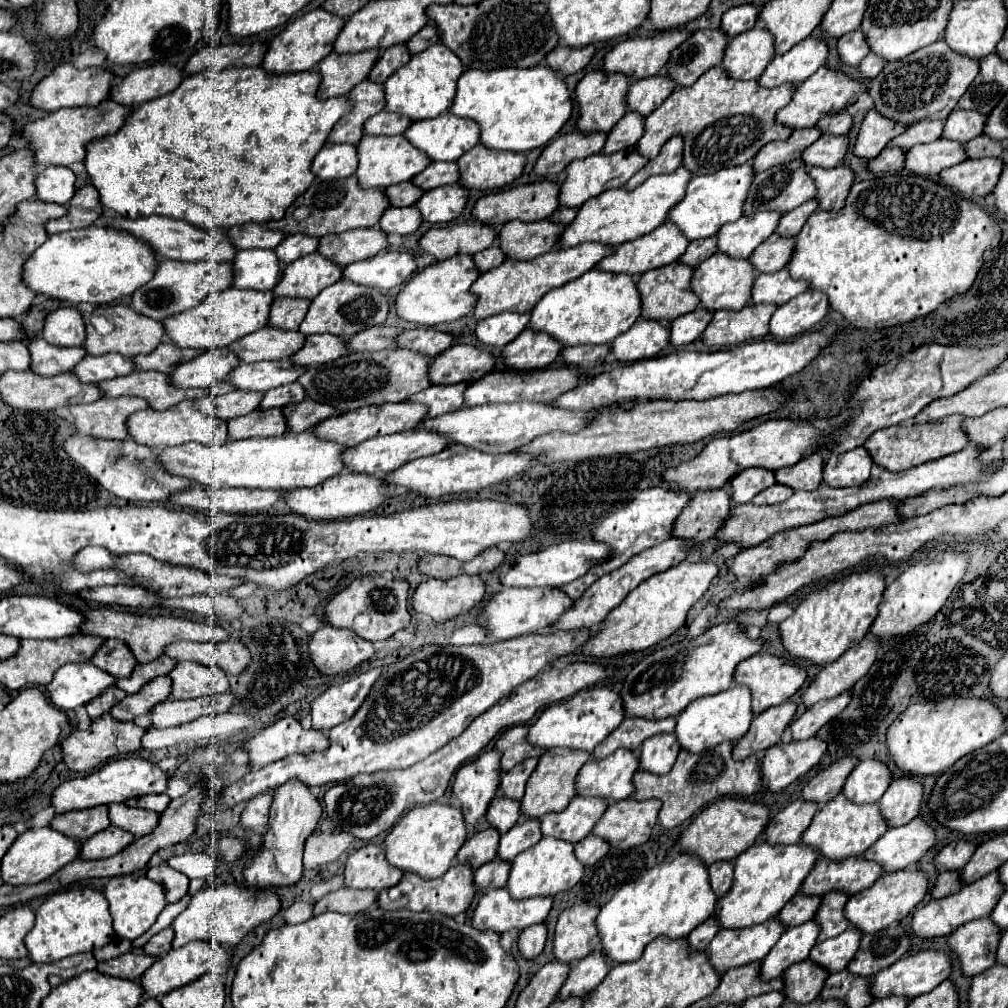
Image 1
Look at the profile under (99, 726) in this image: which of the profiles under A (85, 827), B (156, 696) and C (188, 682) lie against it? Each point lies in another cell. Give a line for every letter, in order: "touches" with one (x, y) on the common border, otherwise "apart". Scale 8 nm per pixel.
A: apart
B: touches (119, 719)
C: apart

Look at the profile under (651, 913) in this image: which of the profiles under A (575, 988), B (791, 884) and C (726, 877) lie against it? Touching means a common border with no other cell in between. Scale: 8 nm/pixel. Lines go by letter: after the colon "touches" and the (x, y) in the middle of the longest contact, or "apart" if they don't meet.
A: touches (606, 955)
B: touches (716, 904)
C: touches (711, 884)

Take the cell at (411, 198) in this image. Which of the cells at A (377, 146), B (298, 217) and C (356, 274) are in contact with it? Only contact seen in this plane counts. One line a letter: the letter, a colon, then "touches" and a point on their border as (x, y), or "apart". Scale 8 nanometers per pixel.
A: touches (398, 183)
B: touches (387, 197)
C: apart

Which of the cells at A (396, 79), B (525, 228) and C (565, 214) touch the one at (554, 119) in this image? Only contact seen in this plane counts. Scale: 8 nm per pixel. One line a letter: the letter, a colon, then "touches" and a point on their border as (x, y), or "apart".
A: touches (456, 89)
B: apart
C: apart

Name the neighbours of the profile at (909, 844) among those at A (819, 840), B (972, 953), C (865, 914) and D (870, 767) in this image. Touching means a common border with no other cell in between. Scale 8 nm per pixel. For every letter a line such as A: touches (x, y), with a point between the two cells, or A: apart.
A: touches (875, 842)
B: apart
C: touches (901, 868)
D: apart

